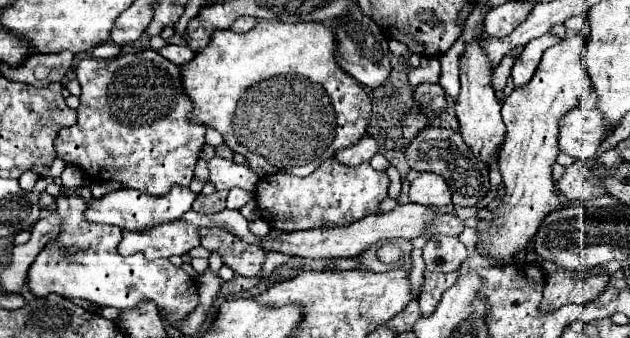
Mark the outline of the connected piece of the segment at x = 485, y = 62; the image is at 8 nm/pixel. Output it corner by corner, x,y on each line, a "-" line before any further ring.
479,34
473,42
465,44
463,54
459,56
459,78
461,78
461,92
455,100
455,114
459,120
459,134
463,136
463,140
467,142
467,146
471,148
473,154
477,154
477,158
483,158
485,166
491,166
497,148
503,142
503,134
507,132
507,128
503,126
501,120
501,104
495,98
495,90
491,86
491,62
483,50
483,34

